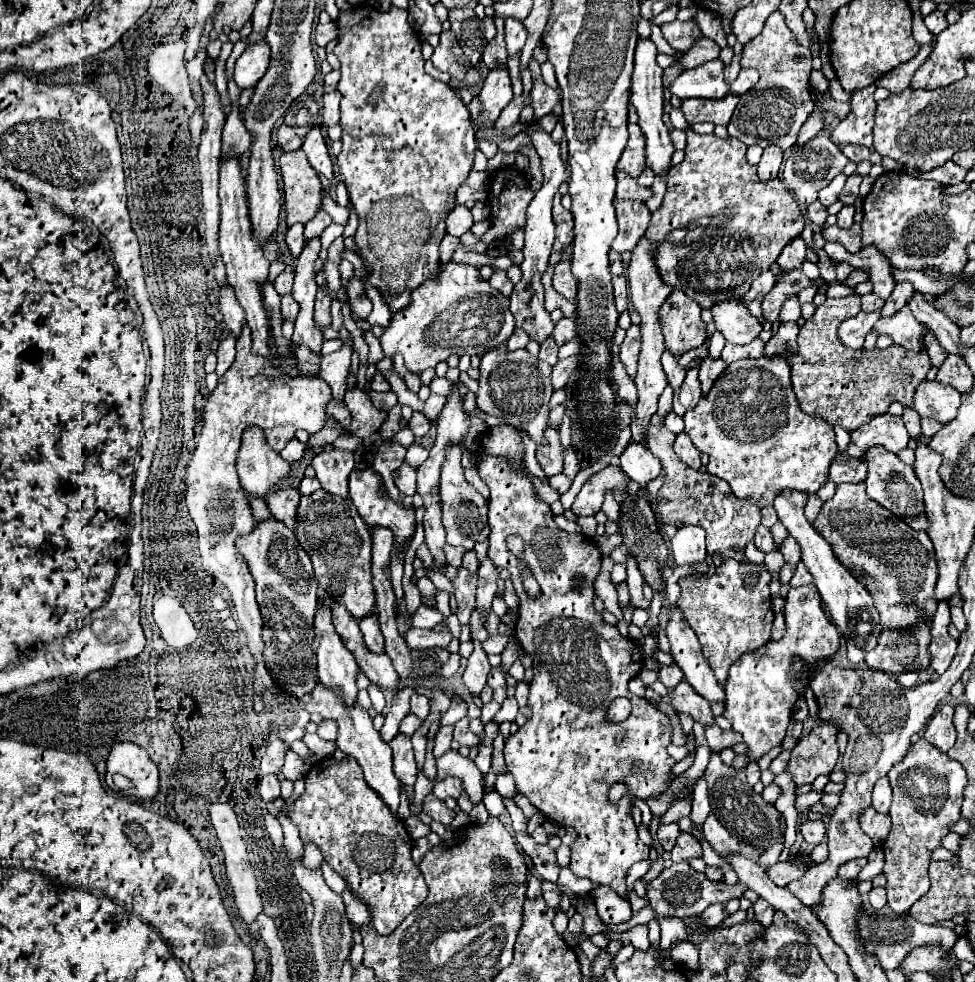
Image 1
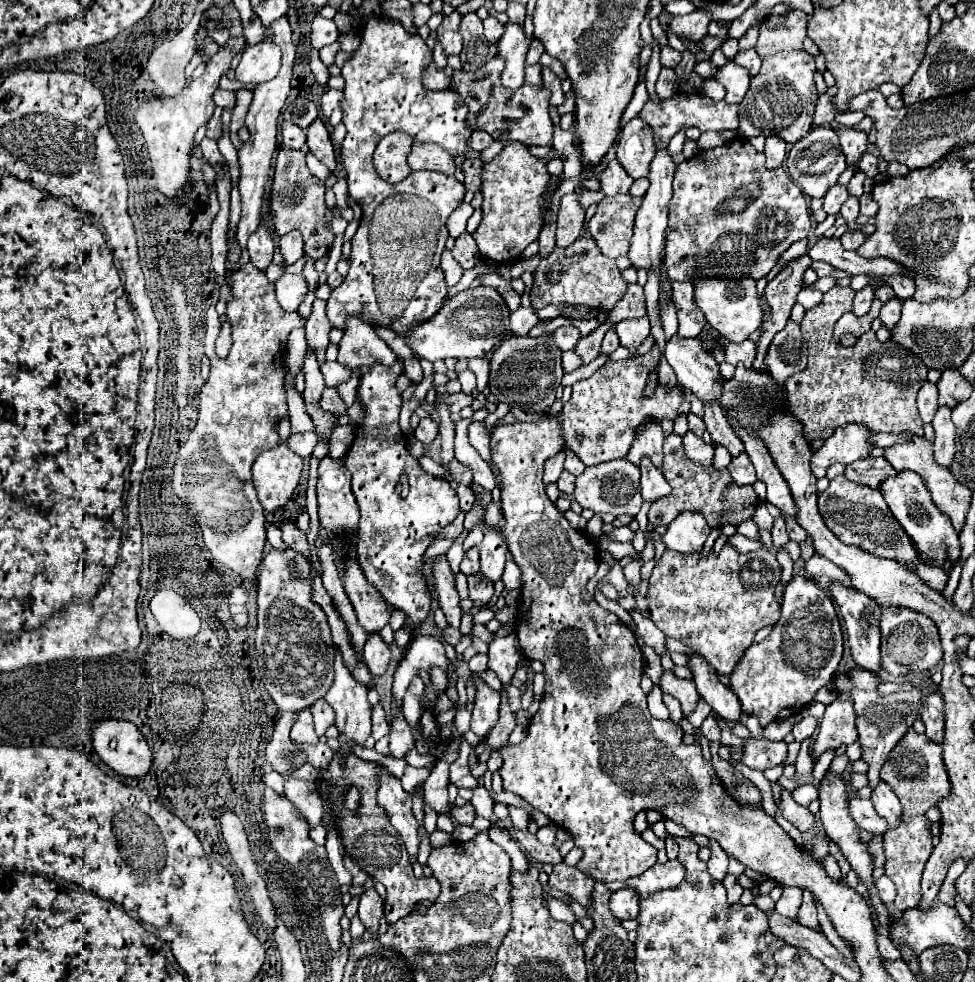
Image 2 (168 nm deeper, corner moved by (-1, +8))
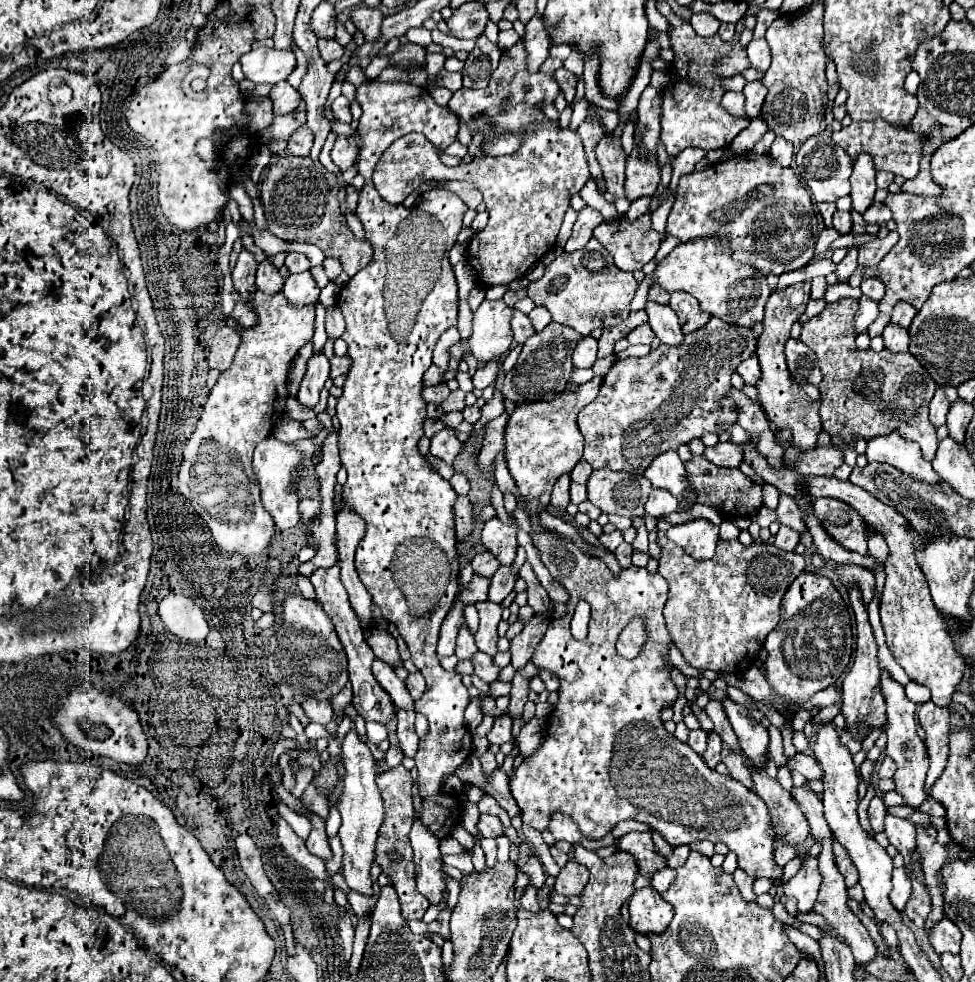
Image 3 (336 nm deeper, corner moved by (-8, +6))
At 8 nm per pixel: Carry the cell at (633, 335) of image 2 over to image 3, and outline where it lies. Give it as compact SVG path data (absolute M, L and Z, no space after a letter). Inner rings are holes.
M643 324L643 326L639 326L627 334L629 344L651 344L653 338L655 338L655 334L653 334L649 324Z

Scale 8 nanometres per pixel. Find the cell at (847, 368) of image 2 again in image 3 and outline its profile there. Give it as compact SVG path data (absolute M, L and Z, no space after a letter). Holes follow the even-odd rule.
M841 298L837 302L831 302L819 316L803 324L801 330L801 342L815 352L819 368L823 372L823 380L819 384L823 430L827 430L829 436L843 436L849 446L853 446L855 436L863 436L865 440L869 440L873 436L887 436L891 432L899 432L905 440L917 442L923 450L925 460L931 462L935 458L939 440L935 434L935 426L929 422L929 402L937 386L933 378L927 374L927 370L919 364L919 360L913 358L909 352L893 354L889 350L855 350L857 334L853 323L858 307L858 300L852 298Z

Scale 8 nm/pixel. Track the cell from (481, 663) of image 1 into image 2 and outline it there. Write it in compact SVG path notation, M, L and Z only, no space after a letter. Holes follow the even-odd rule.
M470 676L470 682L474 682L474 686L476 686L476 700L474 700L474 710L472 710L470 730L476 736L484 736L498 720L500 694L490 690L488 684L478 676Z

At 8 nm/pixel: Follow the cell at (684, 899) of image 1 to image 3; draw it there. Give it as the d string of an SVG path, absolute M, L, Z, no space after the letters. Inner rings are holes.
M663 868L663 870L659 870L655 876L653 876L653 882L651 882L651 886L659 892L659 894L663 894L669 886L671 886L671 880L675 878L675 870L673 868Z

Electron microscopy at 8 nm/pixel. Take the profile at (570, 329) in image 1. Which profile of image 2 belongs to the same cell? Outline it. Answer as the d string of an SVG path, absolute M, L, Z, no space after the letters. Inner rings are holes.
M560 326L552 336L554 336L554 344L560 350L572 350L580 338L580 332L576 326Z

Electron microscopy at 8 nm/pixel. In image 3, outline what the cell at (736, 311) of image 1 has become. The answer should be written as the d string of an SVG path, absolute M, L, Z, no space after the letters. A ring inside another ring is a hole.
M699 238L687 244L679 244L669 256L665 256L657 270L657 284L667 292L687 292L693 294L705 312L721 318L727 324L737 324L753 328L764 317L764 308L771 288L767 278L755 270L751 264L735 262L731 258L729 242L723 238Z

